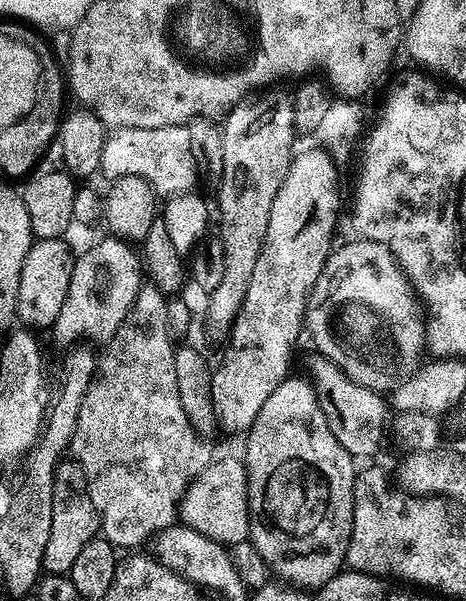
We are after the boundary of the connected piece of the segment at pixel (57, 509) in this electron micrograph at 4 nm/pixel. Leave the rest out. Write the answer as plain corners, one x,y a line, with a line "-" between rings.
62,462
55,470
55,497
52,498
52,532
44,549
42,572
51,576
69,574
84,542
99,535
98,511
86,494
86,480
73,462

